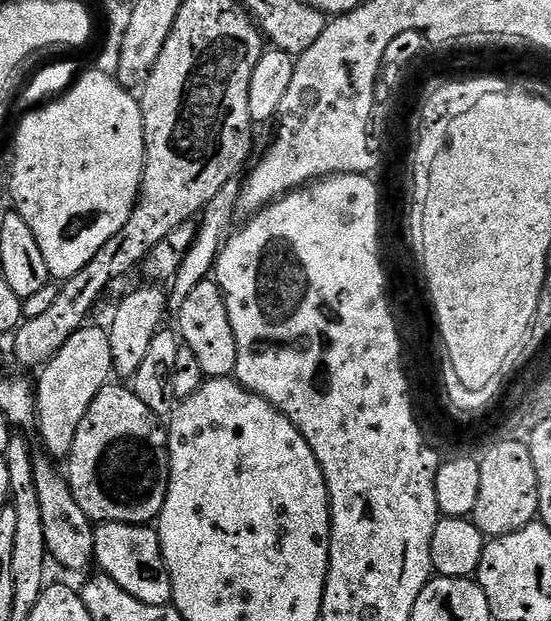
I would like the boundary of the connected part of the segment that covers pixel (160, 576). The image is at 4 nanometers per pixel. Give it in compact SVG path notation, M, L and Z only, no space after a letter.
M111 521L99 524L94 531L94 561L105 576L124 587L128 595L136 595L140 603L171 604L174 592L170 572L164 563L160 539L153 528Z

